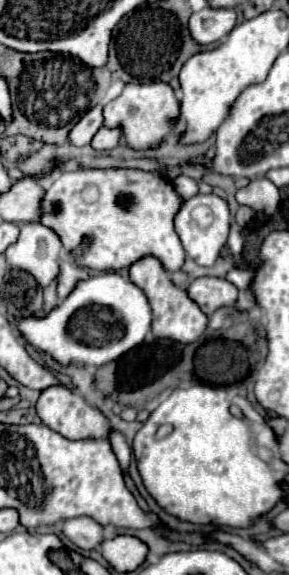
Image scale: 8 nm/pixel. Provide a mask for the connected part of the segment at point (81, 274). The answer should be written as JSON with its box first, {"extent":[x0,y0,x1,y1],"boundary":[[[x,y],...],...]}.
{"extent":[56,261,88,299],"boundary":[[[60,261],[60,273],[56,277],[58,279],[58,287],[56,287],[58,299],[64,299],[72,291],[72,287],[76,285],[76,281],[86,279],[86,277],[88,277],[86,269],[76,267],[76,265],[68,263],[68,261]]]}

